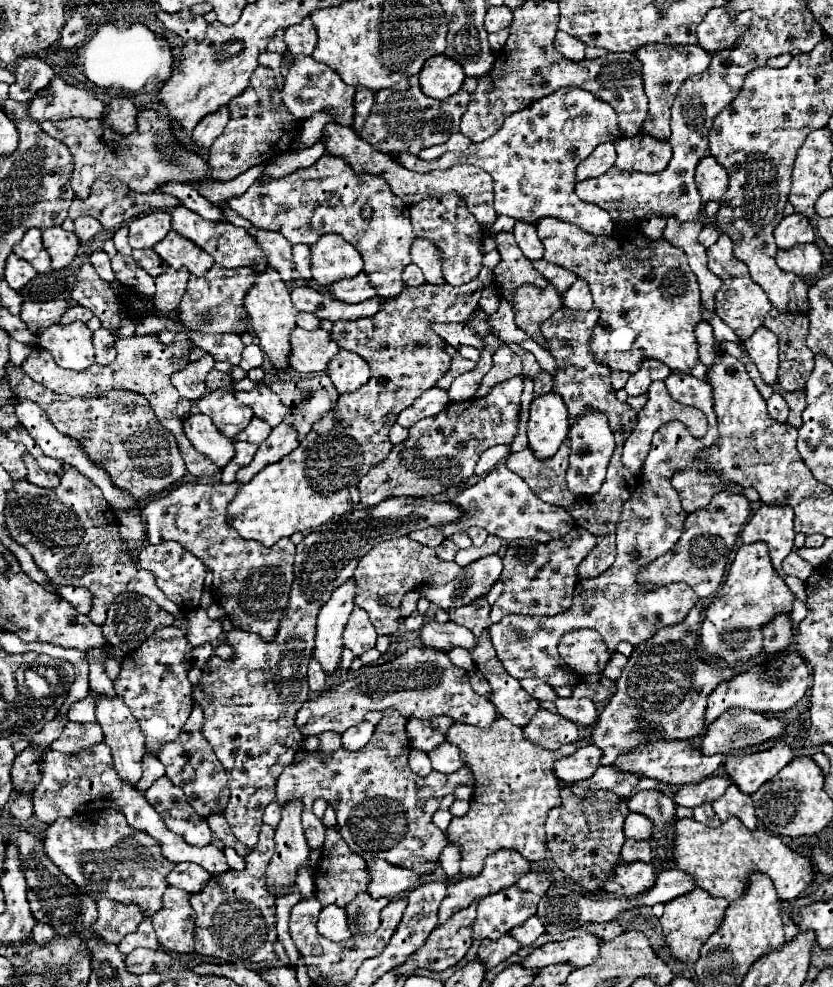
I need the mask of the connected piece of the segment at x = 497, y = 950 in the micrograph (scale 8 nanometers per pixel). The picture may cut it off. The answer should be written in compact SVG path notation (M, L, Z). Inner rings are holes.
M504 934L496 942L484 940L478 948L478 958L480 958L480 962L484 964L486 970L492 970L500 962L508 960L518 948L520 948L520 944L516 944L516 940L510 934Z

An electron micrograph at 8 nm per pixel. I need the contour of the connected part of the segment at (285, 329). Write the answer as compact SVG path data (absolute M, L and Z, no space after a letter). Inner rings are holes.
M266 266L264 272L256 272L256 280L252 288L248 290L244 298L244 308L250 316L250 326L258 336L260 348L266 352L266 356L274 362L274 366L284 372L288 370L288 356L290 356L290 332L296 328L296 316L298 310L294 308L290 300L290 290L288 286L280 280L280 274L272 268Z

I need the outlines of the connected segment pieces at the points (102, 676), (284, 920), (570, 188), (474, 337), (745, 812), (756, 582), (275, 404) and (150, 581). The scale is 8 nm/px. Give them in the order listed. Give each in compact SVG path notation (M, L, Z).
M88 650L88 658L90 658L90 694L94 694L94 696L116 696L112 680L104 672L106 652L104 650Z
M292 888L292 892L284 892L284 896L276 898L276 930L278 930L278 940L286 946L286 952L288 952L288 958L290 958L290 964L294 966L300 958L300 952L296 950L292 938L290 938L290 932L288 932L288 922L290 922L290 910L294 904L298 904L302 900L302 894L298 888Z
M560 88L544 100L512 114L502 128L484 142L470 144L464 152L446 152L432 162L424 162L412 154L400 154L394 160L412 172L432 172L452 168L454 164L474 164L484 168L494 180L494 210L516 220L536 224L542 218L558 218L580 226L594 236L614 232L614 222L604 208L586 204L574 194L576 166L586 160L602 142L614 142L620 136L618 118L610 104L600 102L580 88Z
M432 324L432 330L454 348L458 346L474 346L478 350L484 348L484 340L468 324Z
M730 784L724 792L724 796L720 796L718 800L714 800L712 804L716 816L724 822L730 816L736 816L742 820L742 824L748 830L756 828L756 814L754 814L754 806L752 806L752 798L748 794L742 794L736 784Z
M744 544L736 552L726 582L706 608L700 630L700 646L708 656L720 658L732 668L738 664L748 664L762 652L762 626L772 622L778 614L790 614L792 602L794 594L774 572L768 560L766 544Z
M256 384L256 388L250 392L234 390L234 396L236 400L240 400L240 404L250 406L252 412L258 418L266 420L270 426L278 426L286 416L286 406L278 400L278 396L266 384Z
M138 570L138 574L134 576L134 580L130 580L130 584L128 584L128 590L152 598L160 608L170 612L170 614L174 614L178 620L182 618L182 612L178 610L178 606L174 602L170 602L164 593L160 592L160 588L156 588L156 578L152 576L152 572Z

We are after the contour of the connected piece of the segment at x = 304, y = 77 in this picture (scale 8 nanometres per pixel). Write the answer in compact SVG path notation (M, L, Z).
M292 56L292 64L282 64L282 76L284 76L284 88L280 92L282 102L298 120L306 120L314 112L328 112L336 118L336 122L352 126L354 116L352 100L356 88L344 84L338 72L328 68L328 64L316 62L312 56Z

